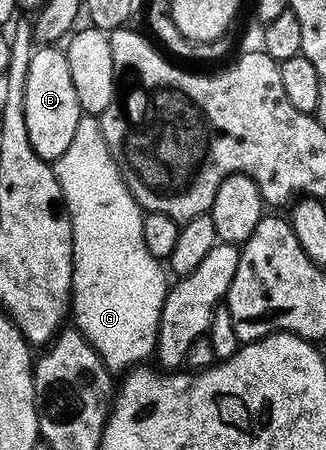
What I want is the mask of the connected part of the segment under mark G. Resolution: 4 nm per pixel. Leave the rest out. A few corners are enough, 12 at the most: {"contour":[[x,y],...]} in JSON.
{"contour":[[96,117],[55,163],[72,320],[110,373],[154,356],[171,285]]}

